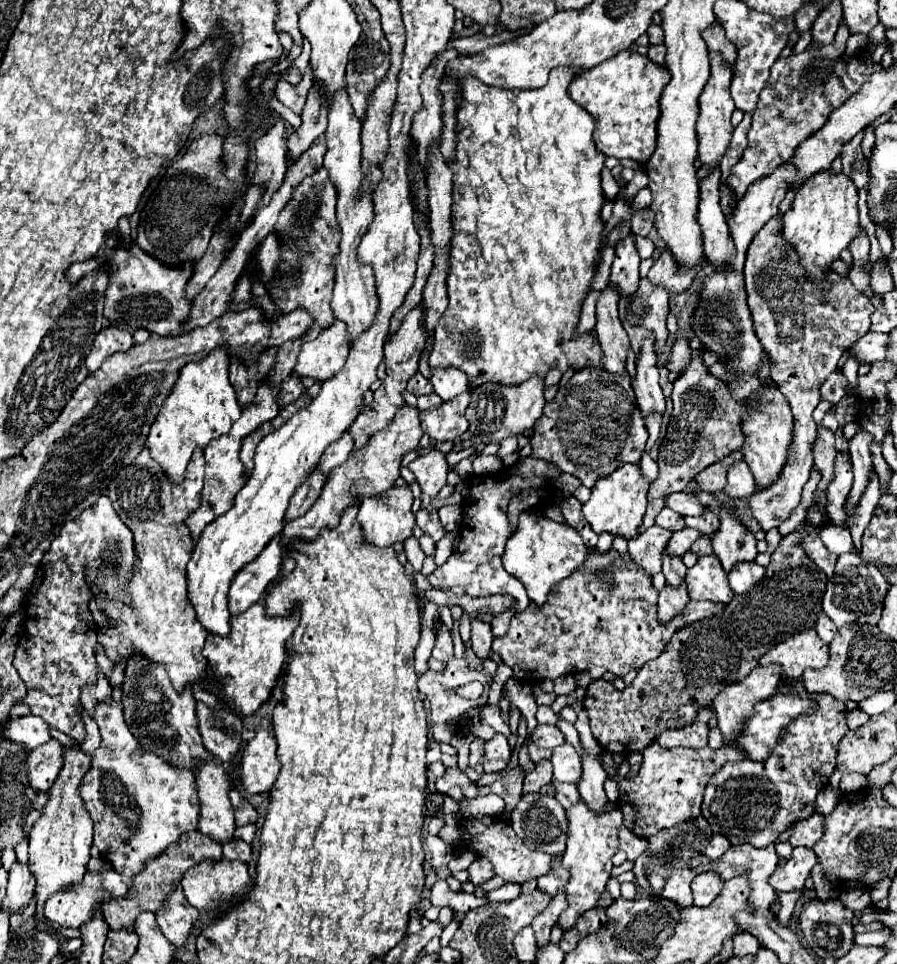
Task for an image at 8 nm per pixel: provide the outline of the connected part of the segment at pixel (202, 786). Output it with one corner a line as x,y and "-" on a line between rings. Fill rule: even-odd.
215,757
197,771
197,787
201,799
199,831
217,843
229,843
235,839
233,807
229,803
231,781
225,765

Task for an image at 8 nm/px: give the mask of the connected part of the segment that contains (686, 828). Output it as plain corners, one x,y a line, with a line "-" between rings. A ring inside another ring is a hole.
703,817
691,819
691,823
679,823
679,827
671,827
669,831
659,831
655,839
647,839
647,849
641,857
637,857
633,873
635,873
635,883
647,893
647,895
657,895
663,899
671,899
679,903
681,907
691,907
693,905
693,895
691,895
691,881
697,875
691,875
691,869
687,863
703,853
703,847
711,841
711,833
705,833
703,829

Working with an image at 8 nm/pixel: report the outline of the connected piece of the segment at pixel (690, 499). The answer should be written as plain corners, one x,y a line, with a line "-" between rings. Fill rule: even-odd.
685,491
669,495
669,497
665,499
665,505
667,505
669,509
677,511
677,513
683,515
683,517
687,517
687,515
697,515
697,517
699,517
699,515
703,515
703,511
707,509
693,493
685,493

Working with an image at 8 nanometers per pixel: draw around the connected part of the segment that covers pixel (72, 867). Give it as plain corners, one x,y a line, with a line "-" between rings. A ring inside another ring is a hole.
65,749
65,765
49,791
51,799
41,809
43,817
29,831
29,867
37,883
35,885
35,903
37,903
35,921
37,921
39,931
51,929
49,921
43,915
43,907
47,899
55,891
63,891
63,887
73,887
73,885
83,883
85,865
91,859
89,849
93,845
93,823
79,797
79,783
89,767
91,767
91,755
85,755
83,751

